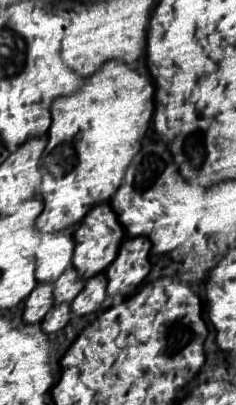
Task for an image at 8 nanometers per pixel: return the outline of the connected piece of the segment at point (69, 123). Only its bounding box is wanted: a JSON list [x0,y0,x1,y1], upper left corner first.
[37,59,155,233]

